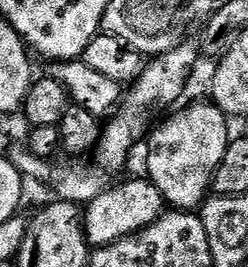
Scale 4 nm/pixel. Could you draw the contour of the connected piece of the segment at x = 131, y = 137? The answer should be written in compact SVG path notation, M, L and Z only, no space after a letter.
M195 41L183 42L178 48L166 54L153 57L147 63L142 76L137 82L131 83L129 92L122 105L111 118L107 119L100 135L100 142L94 151L94 162L99 169L117 172L128 162L132 149L149 133L148 109L157 102L160 106L172 106L184 94L188 86L188 77L196 66L196 61L202 58L201 47Z

